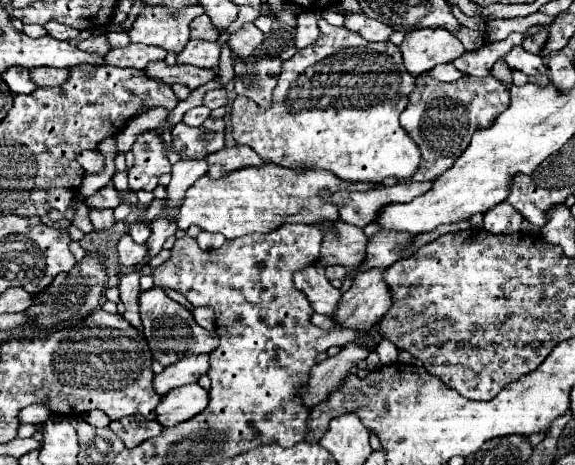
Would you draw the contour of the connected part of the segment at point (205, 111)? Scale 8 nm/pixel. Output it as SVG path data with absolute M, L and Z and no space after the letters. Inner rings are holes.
M200 105L200 107L194 107L194 109L186 111L184 123L190 125L190 127L200 127L208 117L210 117L210 109L204 107L204 105Z

